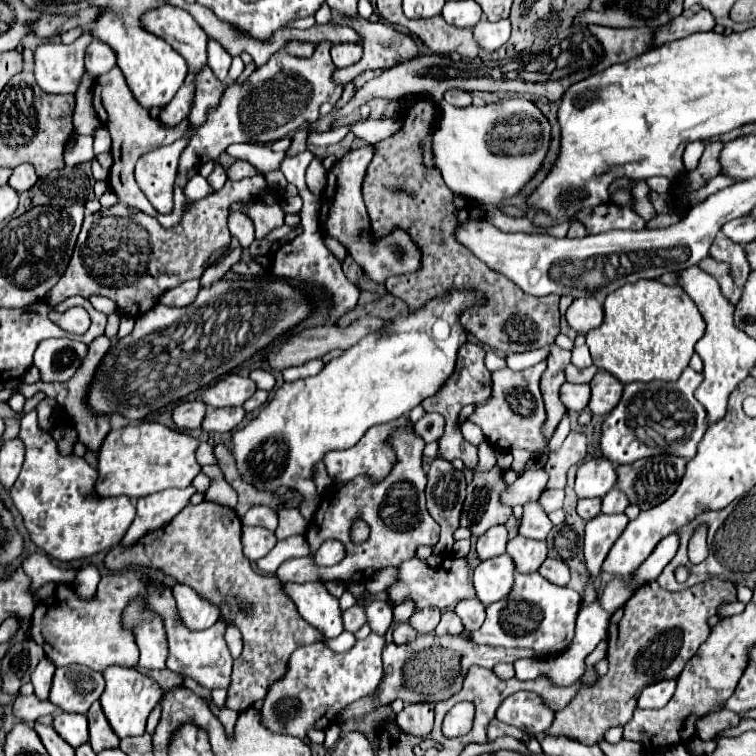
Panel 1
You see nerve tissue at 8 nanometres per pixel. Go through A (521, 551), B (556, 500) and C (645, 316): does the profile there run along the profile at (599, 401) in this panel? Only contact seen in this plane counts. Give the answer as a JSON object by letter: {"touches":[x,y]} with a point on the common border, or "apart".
{"A":"apart","B":"apart","C":{"touches":[612,375]}}

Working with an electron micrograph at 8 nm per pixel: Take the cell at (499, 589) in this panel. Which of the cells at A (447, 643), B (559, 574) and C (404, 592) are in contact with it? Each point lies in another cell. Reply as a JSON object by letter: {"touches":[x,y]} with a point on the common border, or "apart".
{"A":"apart","B":"apart","C":{"touches":[473,585]}}

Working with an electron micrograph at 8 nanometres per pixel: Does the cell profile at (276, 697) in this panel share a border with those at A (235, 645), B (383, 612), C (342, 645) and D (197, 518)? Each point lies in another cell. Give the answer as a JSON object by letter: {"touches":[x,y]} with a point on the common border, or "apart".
{"A":"apart","B":{"touches":[378,634]},"C":{"touches":[335,650]},"D":{"touches":[282,675]}}

